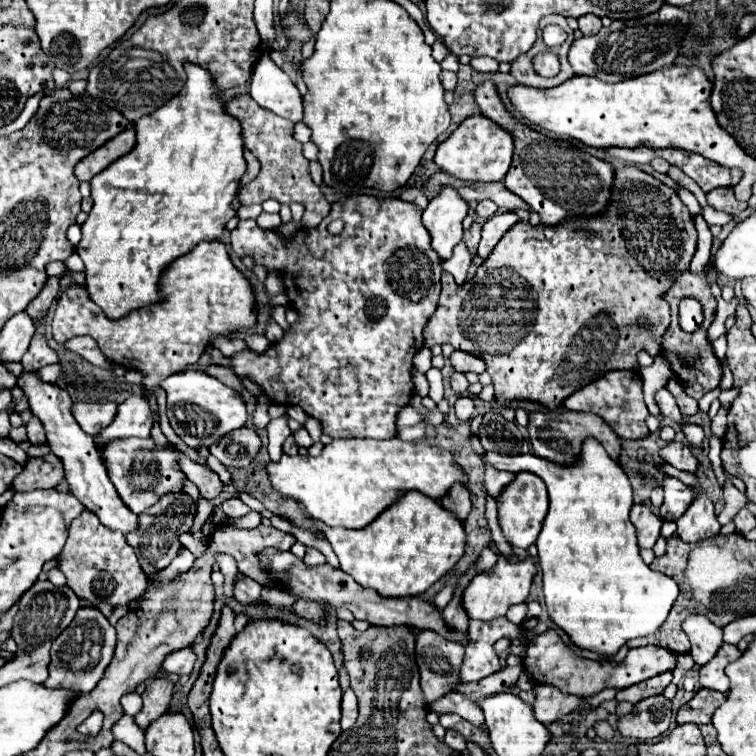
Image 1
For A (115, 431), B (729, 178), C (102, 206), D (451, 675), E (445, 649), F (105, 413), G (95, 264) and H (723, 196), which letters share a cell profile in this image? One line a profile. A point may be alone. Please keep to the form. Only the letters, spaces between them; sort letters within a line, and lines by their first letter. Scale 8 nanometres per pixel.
A
B
C G
D E
F
H

